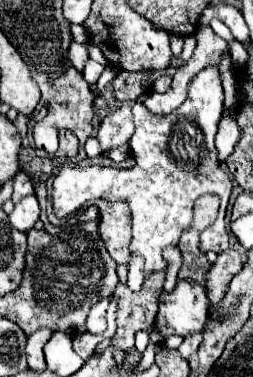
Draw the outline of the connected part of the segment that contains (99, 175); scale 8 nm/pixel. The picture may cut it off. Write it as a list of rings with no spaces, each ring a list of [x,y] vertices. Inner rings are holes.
[[[209,66],[201,70],[189,84],[187,100],[167,116],[151,114],[141,100],[133,104],[135,134],[129,140],[131,154],[137,160],[135,168],[116,169],[101,166],[63,166],[53,182],[53,212],[63,218],[83,208],[89,200],[115,196],[127,200],[133,214],[133,240],[129,250],[143,258],[145,276],[165,270],[163,250],[177,246],[179,236],[193,222],[193,204],[203,194],[217,194],[221,208],[217,220],[201,232],[201,252],[223,252],[229,248],[225,228],[225,208],[233,190],[233,182],[217,158],[215,134],[223,114],[223,88],[219,70]]]

